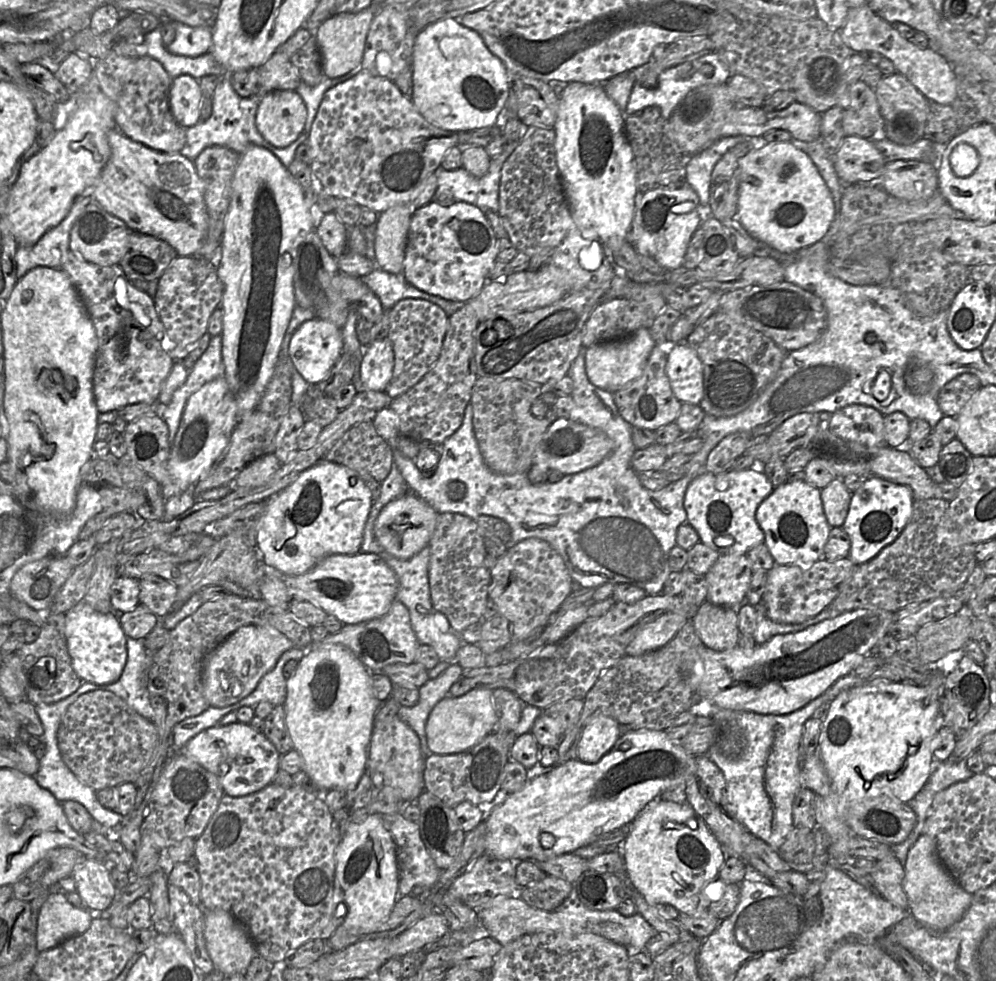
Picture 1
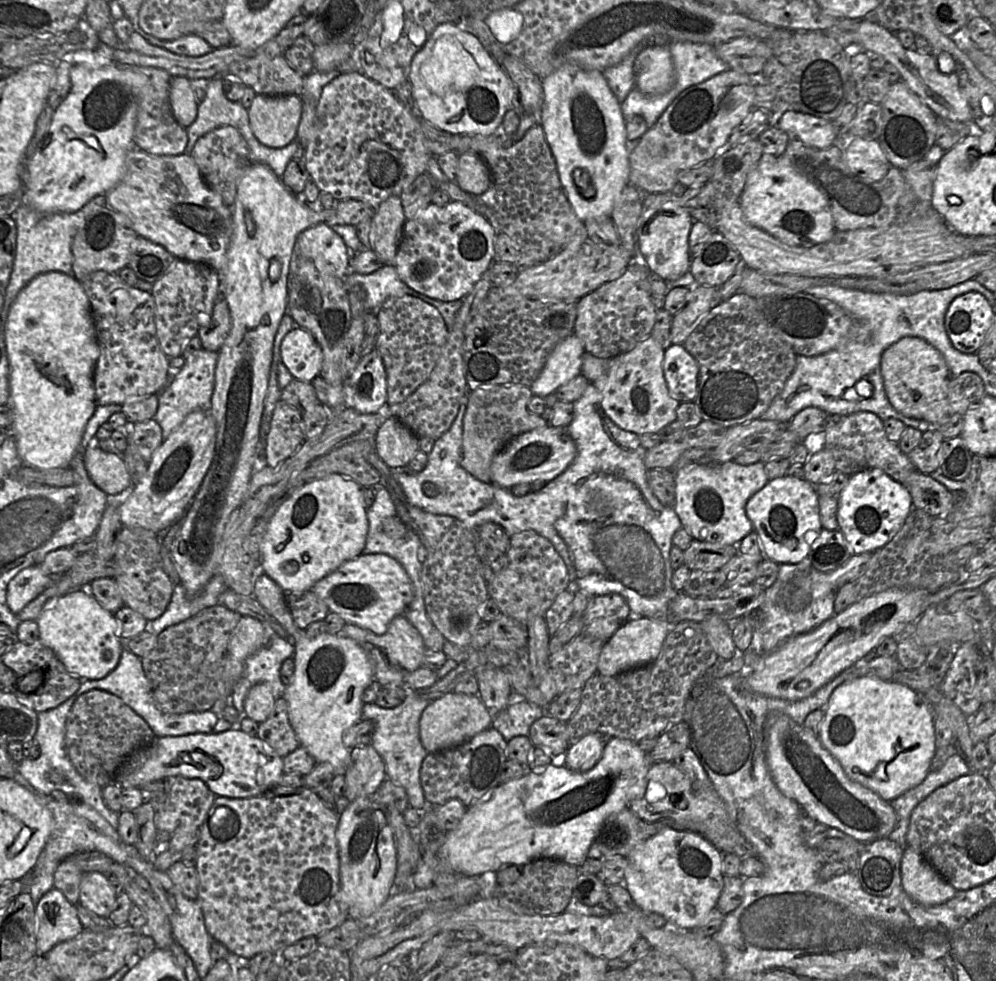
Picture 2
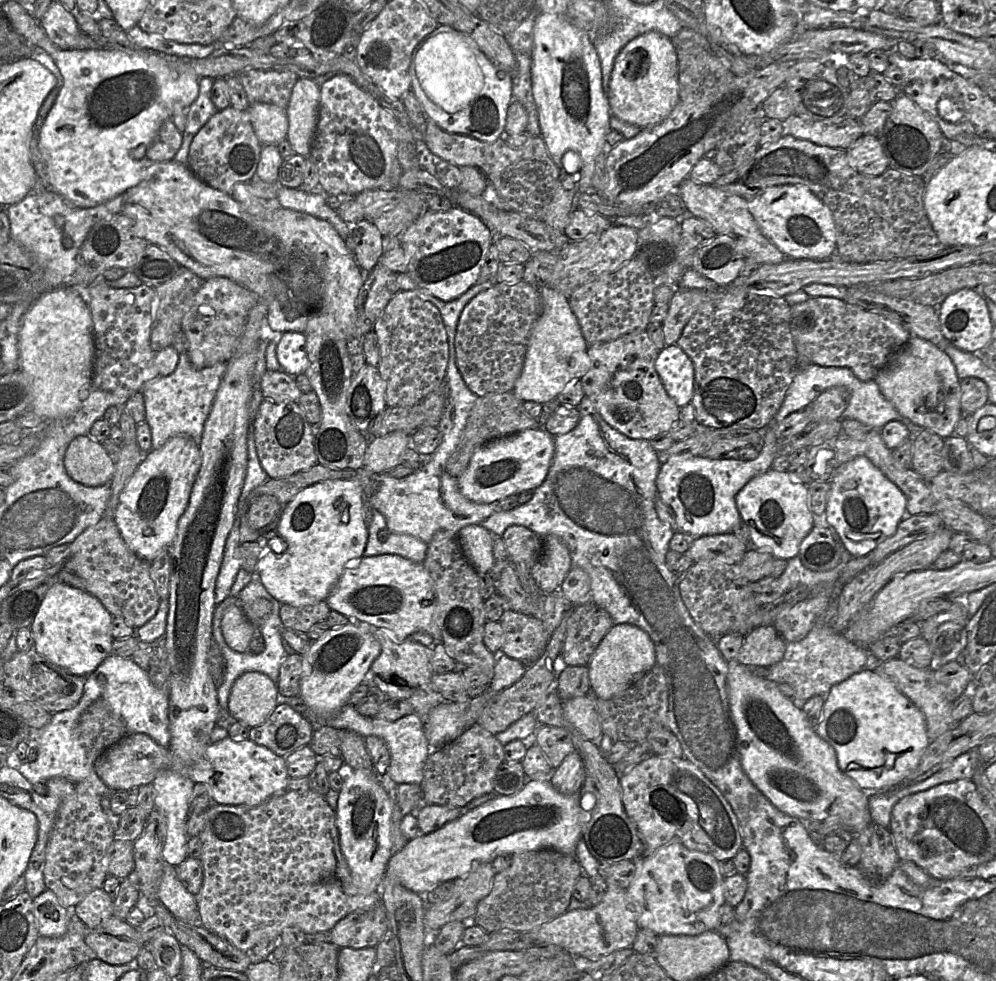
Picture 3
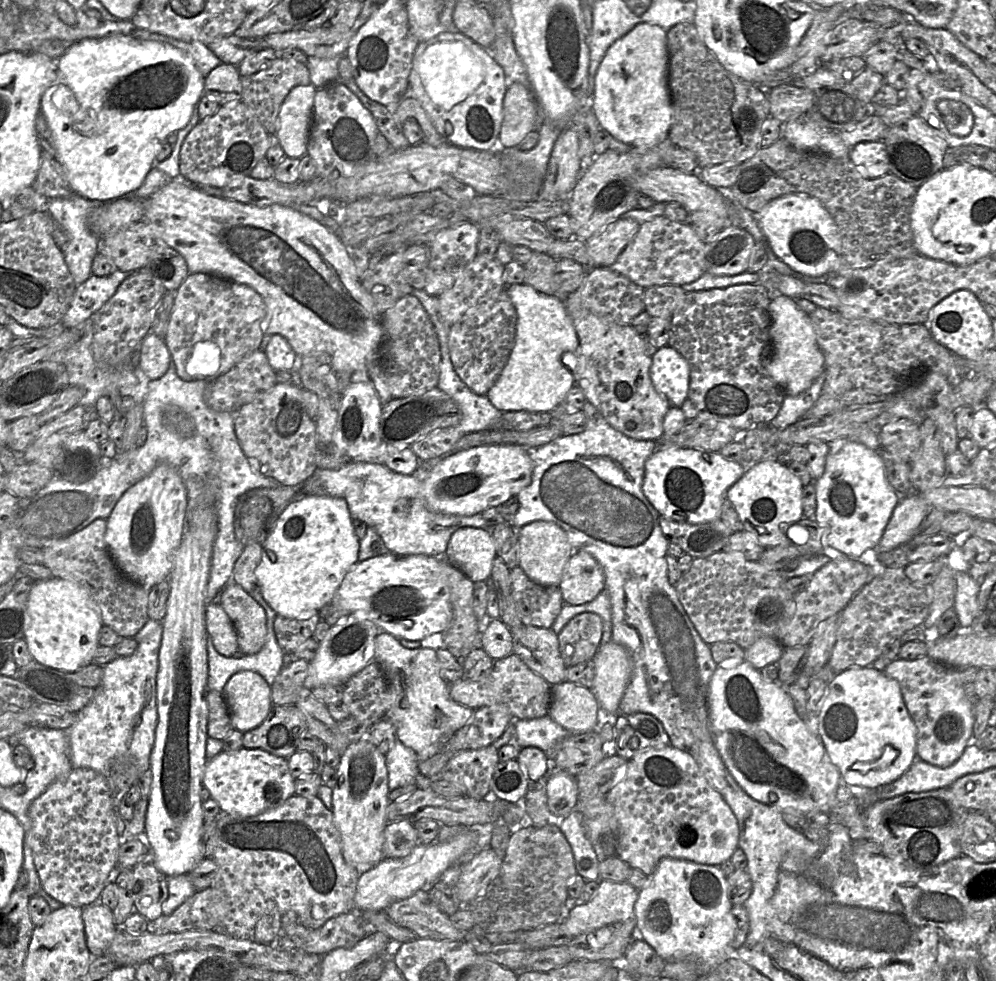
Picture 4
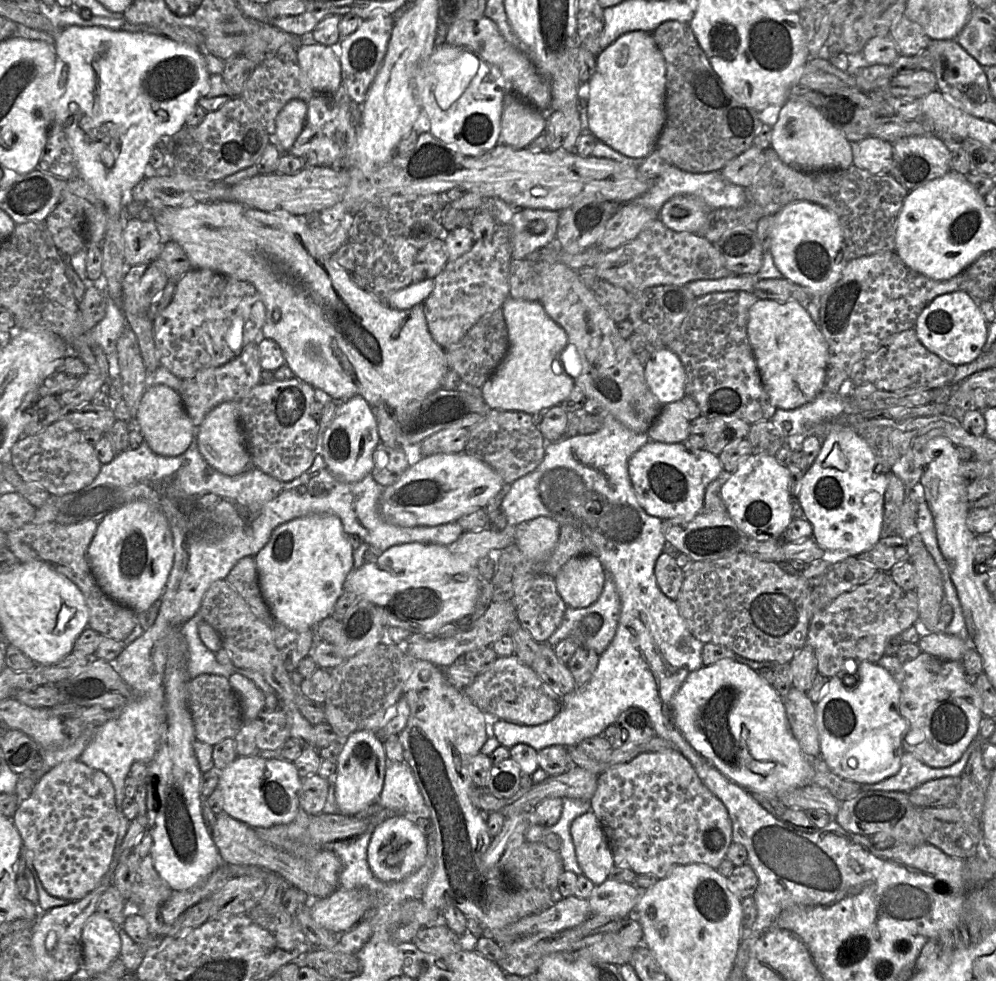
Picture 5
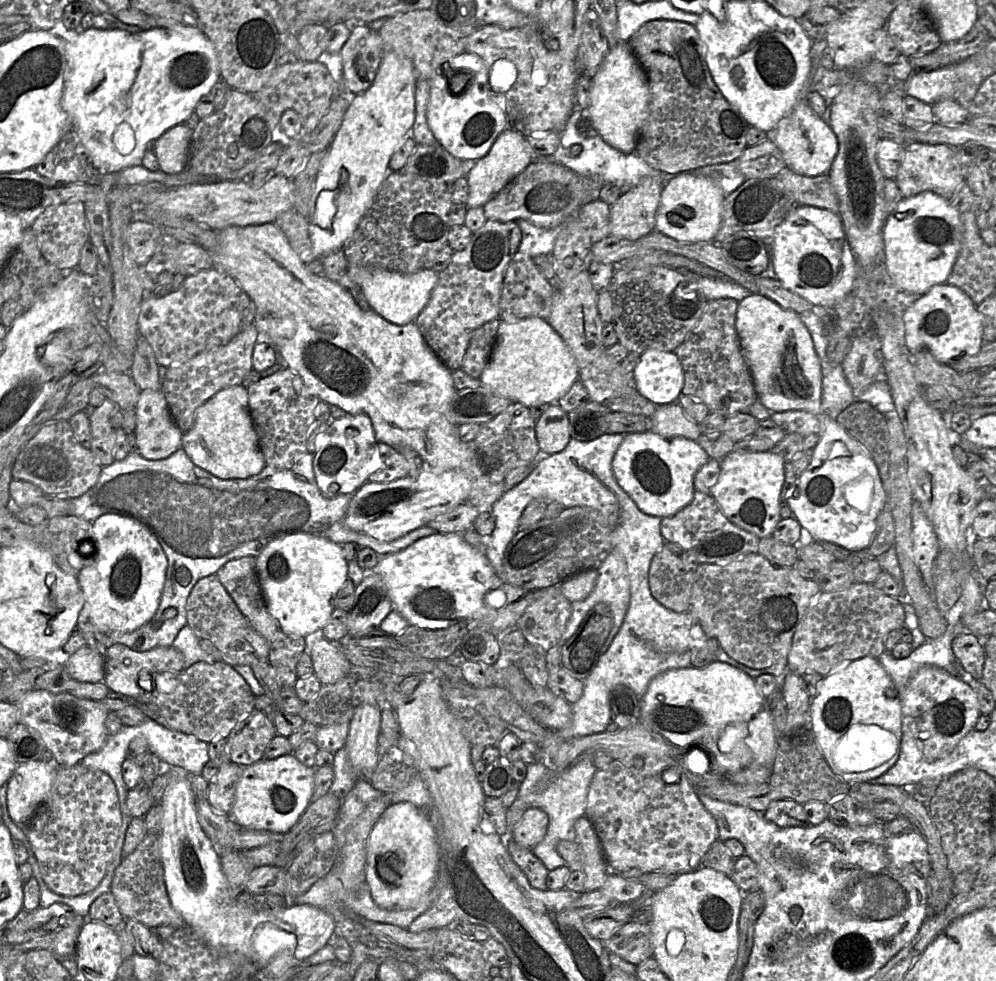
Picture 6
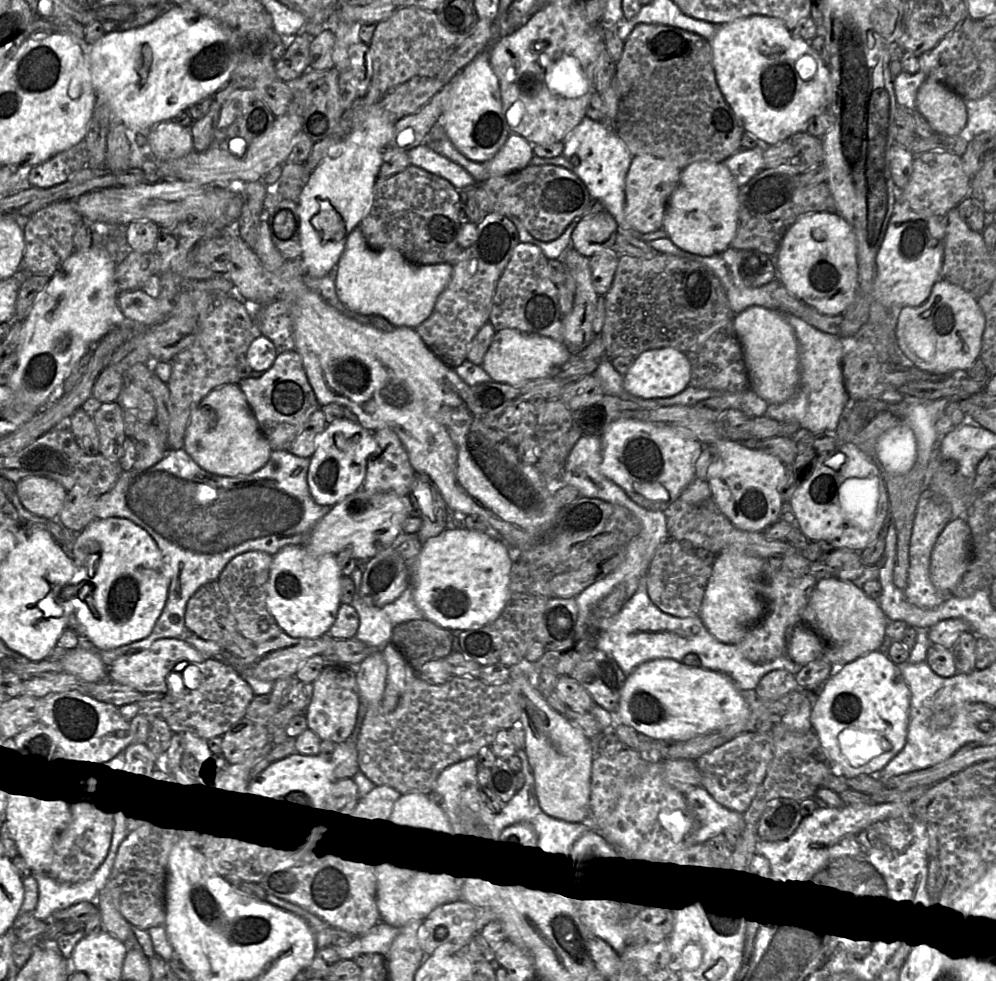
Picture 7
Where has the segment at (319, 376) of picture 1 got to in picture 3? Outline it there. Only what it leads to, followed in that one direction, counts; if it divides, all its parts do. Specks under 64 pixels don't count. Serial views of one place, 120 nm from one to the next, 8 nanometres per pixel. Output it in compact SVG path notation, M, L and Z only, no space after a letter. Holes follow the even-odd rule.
M284 332L279 337L277 359L284 372L291 376L305 374L308 367L306 341L306 334L300 332Z

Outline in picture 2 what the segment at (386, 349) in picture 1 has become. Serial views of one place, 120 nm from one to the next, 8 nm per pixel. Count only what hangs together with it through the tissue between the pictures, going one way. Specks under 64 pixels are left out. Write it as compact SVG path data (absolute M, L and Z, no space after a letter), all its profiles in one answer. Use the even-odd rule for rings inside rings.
M376 348L361 358L360 363L349 379L350 387L352 387L352 407L355 410L363 414L374 414L381 408L388 406L386 370L382 357Z

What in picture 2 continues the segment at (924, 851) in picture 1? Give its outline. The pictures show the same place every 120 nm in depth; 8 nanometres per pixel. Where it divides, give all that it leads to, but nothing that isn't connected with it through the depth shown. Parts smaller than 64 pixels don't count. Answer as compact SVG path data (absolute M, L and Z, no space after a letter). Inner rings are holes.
M904 847L901 880L906 894L925 906L942 904L957 893L957 890L912 847Z

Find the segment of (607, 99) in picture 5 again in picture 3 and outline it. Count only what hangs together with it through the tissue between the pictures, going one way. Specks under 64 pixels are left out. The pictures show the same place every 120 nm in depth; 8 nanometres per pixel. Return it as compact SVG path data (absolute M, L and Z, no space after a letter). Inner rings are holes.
M649 31L629 41L617 55L607 91L612 116L640 127L663 121L679 101L678 58L671 38Z

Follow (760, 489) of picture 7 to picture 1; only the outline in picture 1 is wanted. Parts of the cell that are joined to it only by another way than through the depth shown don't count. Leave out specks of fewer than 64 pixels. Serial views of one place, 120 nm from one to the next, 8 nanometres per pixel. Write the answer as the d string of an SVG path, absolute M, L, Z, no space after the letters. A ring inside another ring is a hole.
M805 481L785 482L758 506L755 518L765 535L776 564L798 565L823 560L824 547L832 526L829 525L821 500L821 489Z

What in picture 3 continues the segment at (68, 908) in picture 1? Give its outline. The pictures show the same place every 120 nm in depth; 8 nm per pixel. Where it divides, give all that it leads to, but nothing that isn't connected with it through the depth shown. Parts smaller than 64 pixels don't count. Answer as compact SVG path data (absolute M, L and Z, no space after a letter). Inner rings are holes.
M46 889L33 899L33 914L41 936L58 938L67 932L73 910L61 905L55 893Z

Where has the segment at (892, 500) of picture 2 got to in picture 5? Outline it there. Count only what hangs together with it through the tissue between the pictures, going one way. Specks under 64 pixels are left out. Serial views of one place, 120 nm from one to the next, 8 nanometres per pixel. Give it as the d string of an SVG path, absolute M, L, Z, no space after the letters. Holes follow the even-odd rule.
M841 429L831 430L823 438L819 455L804 473L797 498L819 546L857 557L882 537L886 490L887 476L878 472L868 443L853 429Z

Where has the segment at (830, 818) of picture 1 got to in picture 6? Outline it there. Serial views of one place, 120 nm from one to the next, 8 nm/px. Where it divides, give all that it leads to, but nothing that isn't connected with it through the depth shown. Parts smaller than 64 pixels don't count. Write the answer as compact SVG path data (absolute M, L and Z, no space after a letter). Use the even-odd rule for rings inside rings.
M866 656L857 660L841 664L832 670L832 673L823 676L823 679L818 683L818 691L815 697L811 699L809 716L809 729L811 730L815 741L825 758L827 764L835 775L849 784L857 782L869 782L888 771L897 761L902 737L902 715L901 701L899 691L889 674L880 664L877 658Z

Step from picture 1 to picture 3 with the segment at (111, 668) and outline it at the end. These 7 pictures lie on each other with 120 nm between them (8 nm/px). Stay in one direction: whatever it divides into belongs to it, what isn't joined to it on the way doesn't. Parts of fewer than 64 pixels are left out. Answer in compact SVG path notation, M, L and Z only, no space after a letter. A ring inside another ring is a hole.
M54 584L45 594L30 630L34 649L64 671L88 676L112 653L112 614L98 598L85 589Z

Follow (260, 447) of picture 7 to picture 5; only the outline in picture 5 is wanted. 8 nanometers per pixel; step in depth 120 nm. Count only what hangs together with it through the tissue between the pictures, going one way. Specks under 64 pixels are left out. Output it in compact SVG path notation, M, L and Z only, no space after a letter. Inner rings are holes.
M225 402L218 405L196 429L198 448L203 458L211 467L228 476L239 475L253 466L238 416L238 404Z

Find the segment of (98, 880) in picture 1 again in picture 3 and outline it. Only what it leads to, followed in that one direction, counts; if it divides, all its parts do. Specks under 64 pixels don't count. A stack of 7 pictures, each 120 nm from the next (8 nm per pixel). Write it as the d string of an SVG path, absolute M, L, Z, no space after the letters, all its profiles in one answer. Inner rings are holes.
M104 888L96 889L74 908L74 914L88 929L95 929L113 916L113 900Z

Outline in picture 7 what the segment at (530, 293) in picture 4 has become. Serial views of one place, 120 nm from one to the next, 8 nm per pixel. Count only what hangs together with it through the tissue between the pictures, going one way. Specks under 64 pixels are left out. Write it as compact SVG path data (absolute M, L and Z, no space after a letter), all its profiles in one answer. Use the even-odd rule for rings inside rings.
M503 329L493 336L481 367L496 383L520 386L531 380L549 377L553 370L558 370L569 360L570 351L562 342L516 329Z

